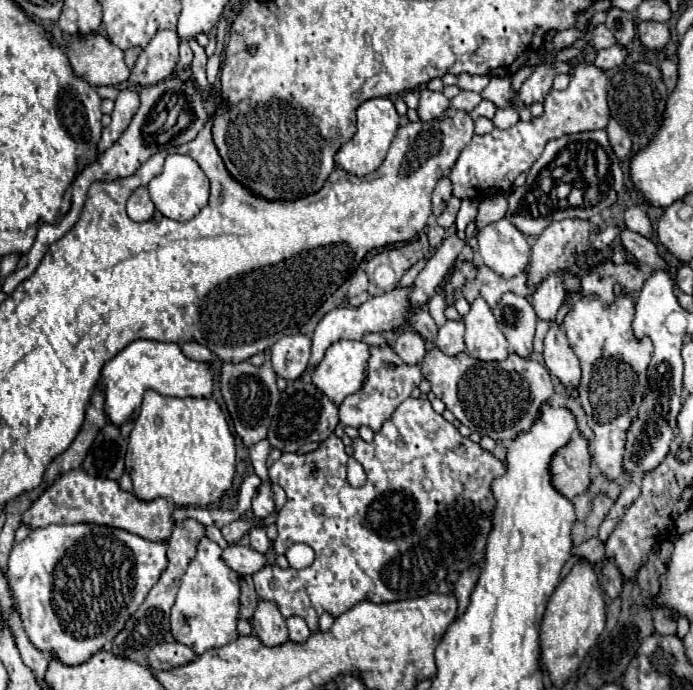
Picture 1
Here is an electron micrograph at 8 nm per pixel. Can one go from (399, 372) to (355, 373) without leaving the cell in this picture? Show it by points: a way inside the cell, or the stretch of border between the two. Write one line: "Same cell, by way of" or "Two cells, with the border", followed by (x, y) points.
Two cells, with the border (338, 406), (349, 395), (356, 393), (363, 386), (363, 383), (366, 379), (367, 363), (370, 357), (370, 346)

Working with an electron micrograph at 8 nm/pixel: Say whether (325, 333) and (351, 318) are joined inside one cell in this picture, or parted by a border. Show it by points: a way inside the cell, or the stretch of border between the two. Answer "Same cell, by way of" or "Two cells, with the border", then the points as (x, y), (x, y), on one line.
Same cell, by way of (337, 325)

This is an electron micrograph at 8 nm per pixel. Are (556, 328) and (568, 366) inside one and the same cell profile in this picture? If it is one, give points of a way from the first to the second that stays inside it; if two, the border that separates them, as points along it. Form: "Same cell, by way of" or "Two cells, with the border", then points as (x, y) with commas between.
Same cell, by way of (550, 337), (560, 363)

